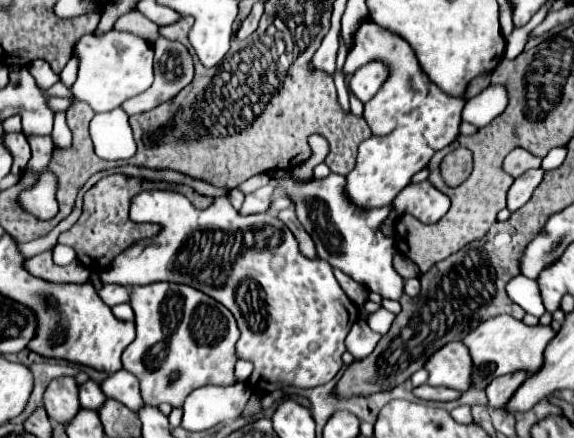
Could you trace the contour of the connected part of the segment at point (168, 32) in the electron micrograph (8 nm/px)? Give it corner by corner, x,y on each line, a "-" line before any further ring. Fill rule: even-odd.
179,18
175,24
163,26
163,28
161,28
161,34
163,34
165,38
179,40
179,42
183,42
183,44
187,46
187,44
189,44
189,38
187,38
187,34
189,34
191,26
193,26
193,18

